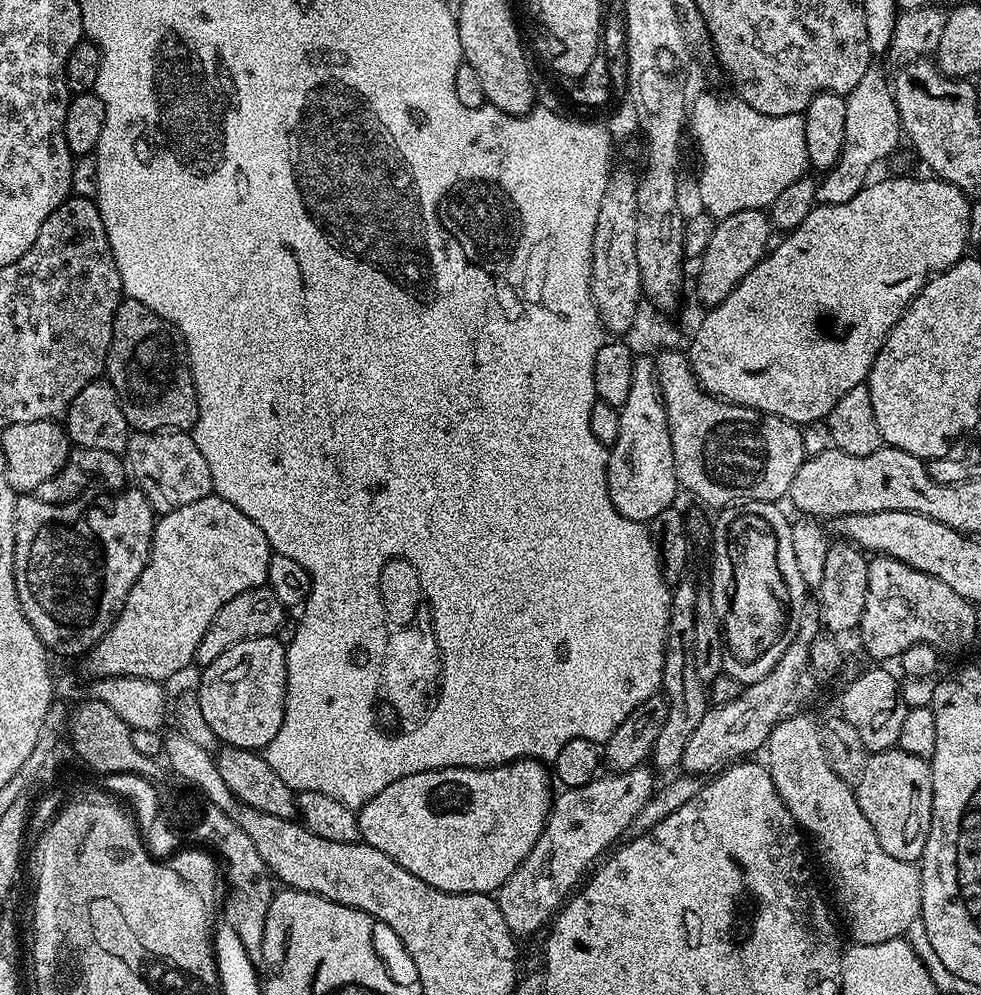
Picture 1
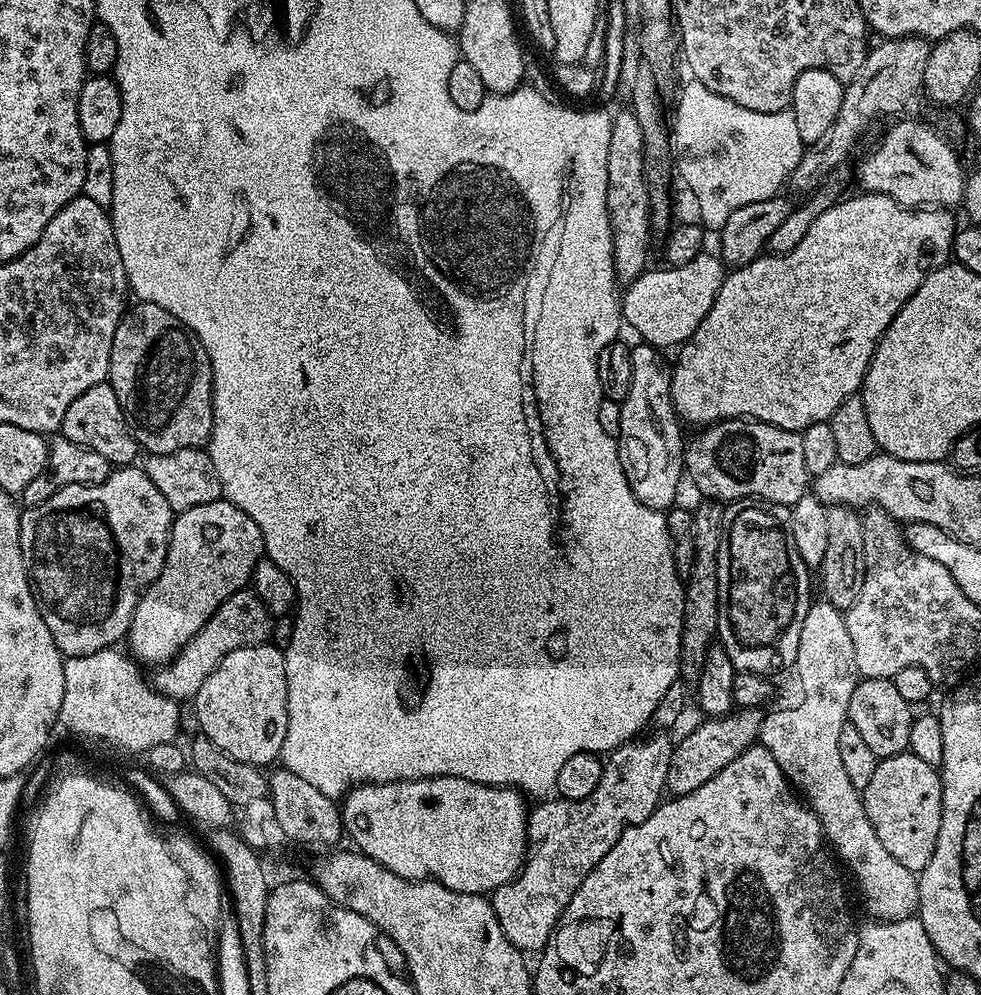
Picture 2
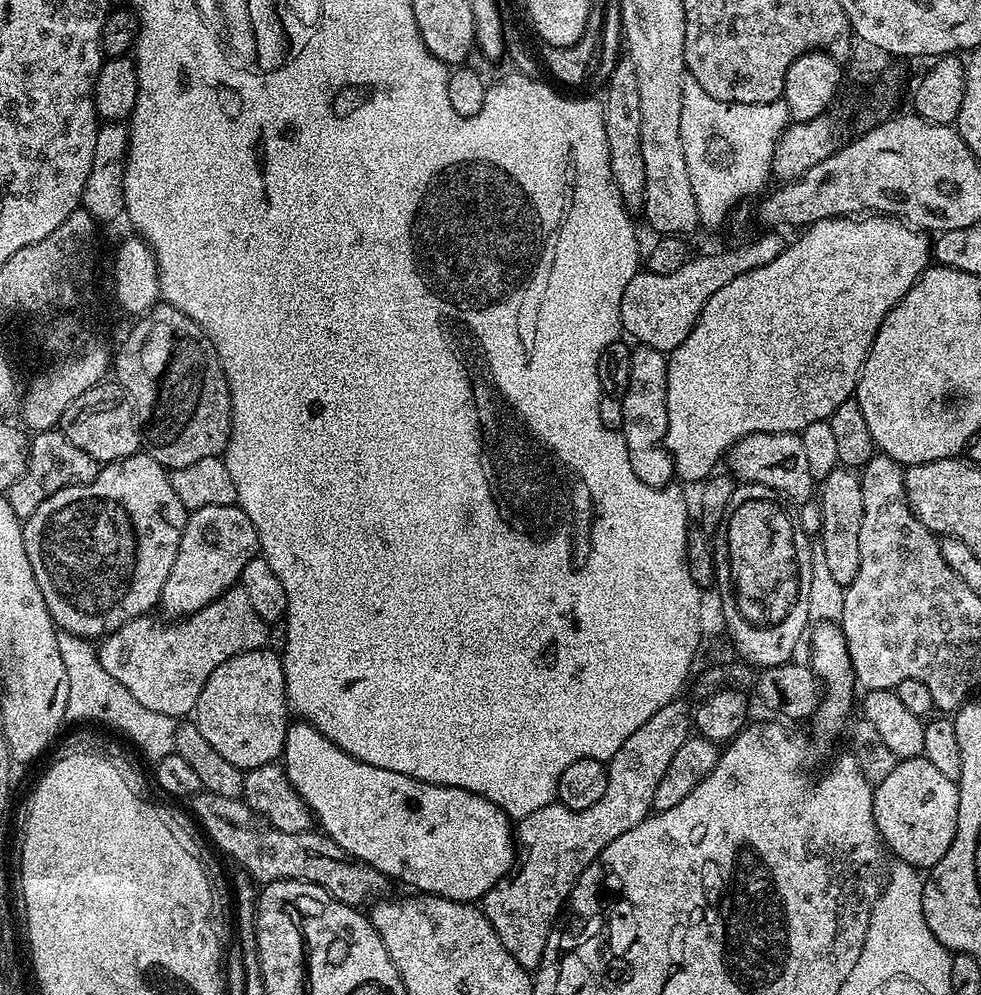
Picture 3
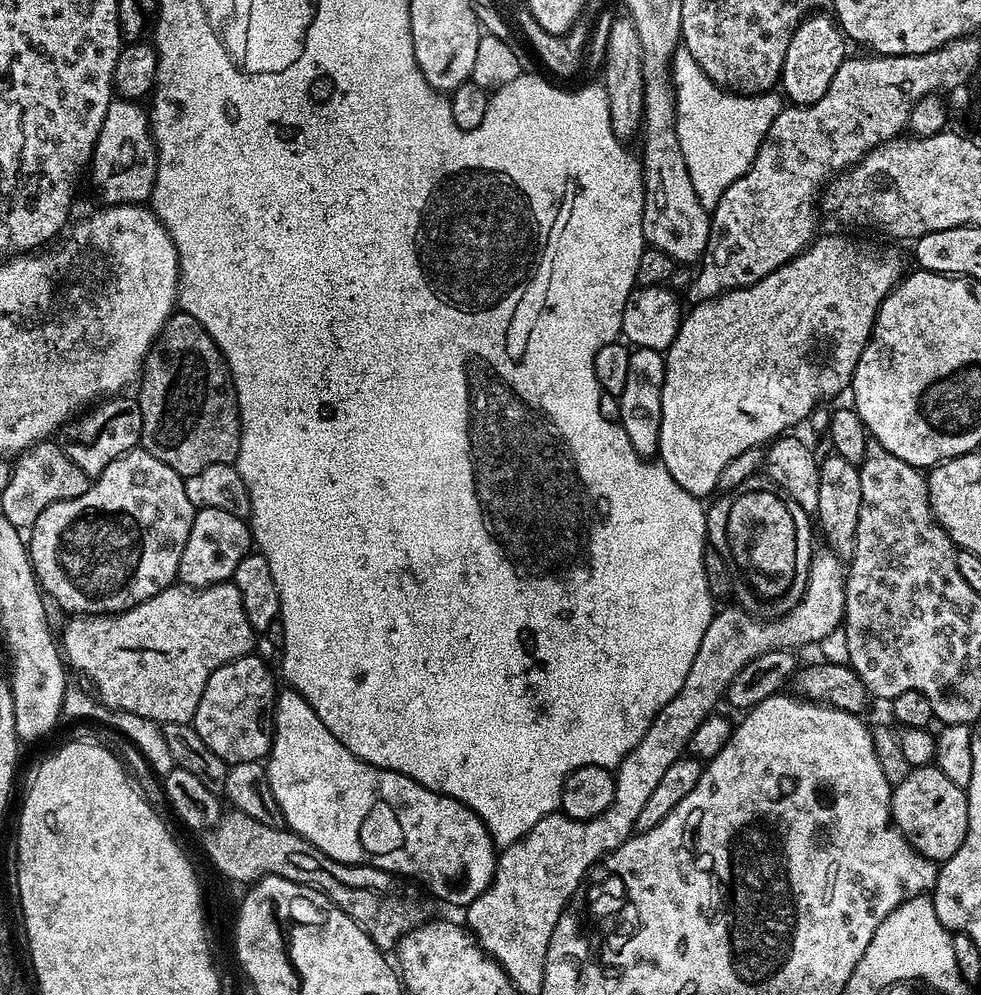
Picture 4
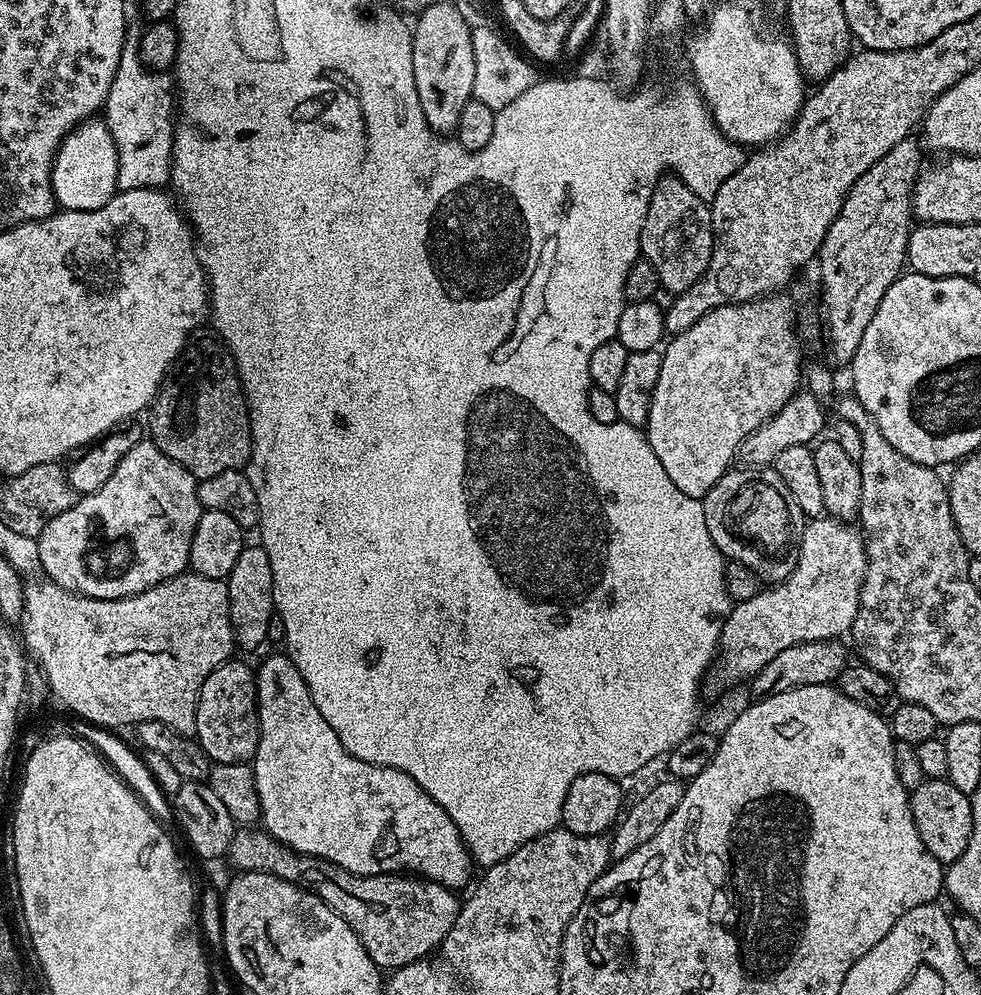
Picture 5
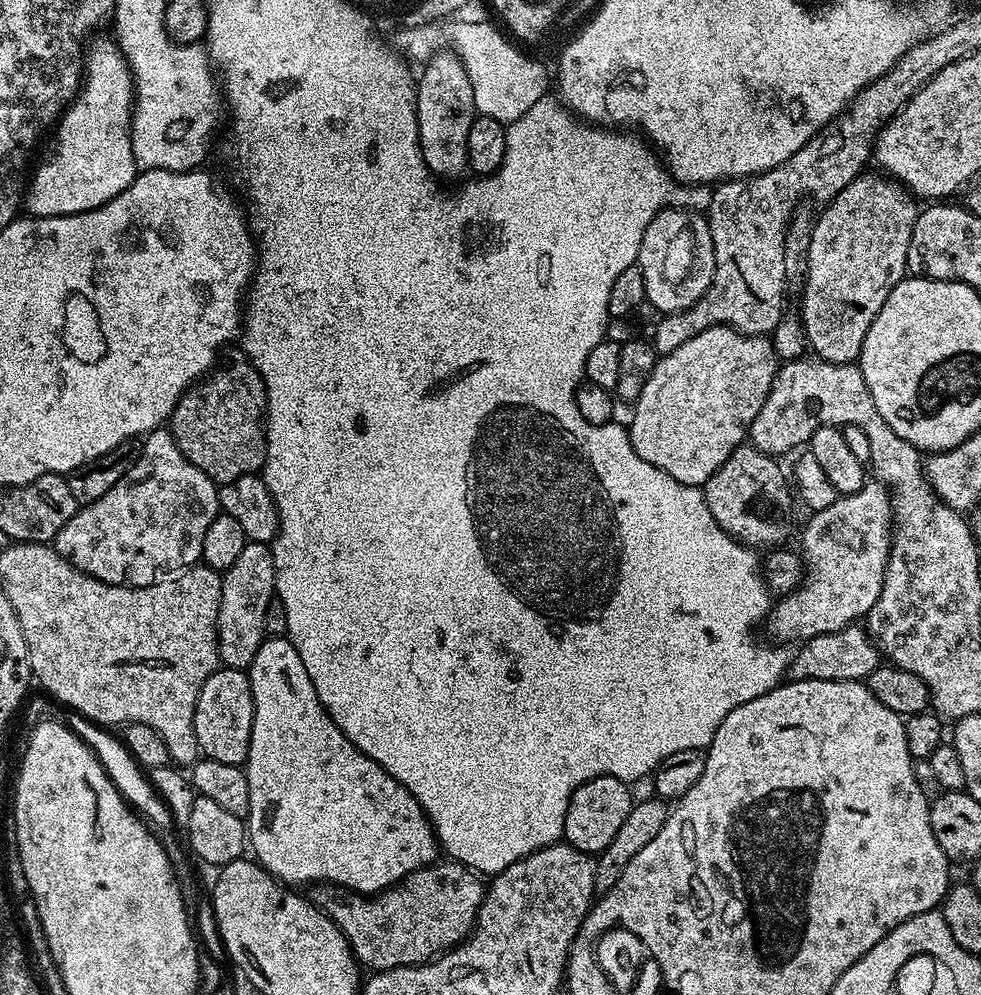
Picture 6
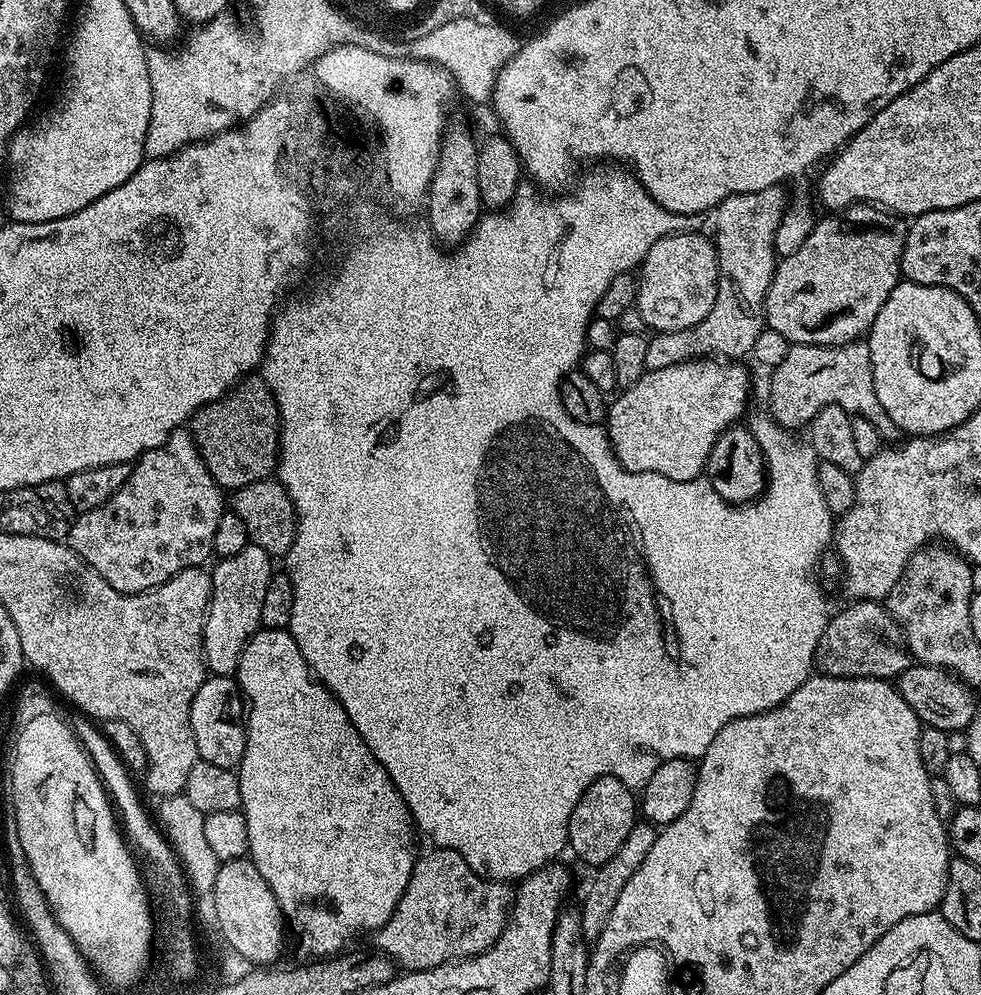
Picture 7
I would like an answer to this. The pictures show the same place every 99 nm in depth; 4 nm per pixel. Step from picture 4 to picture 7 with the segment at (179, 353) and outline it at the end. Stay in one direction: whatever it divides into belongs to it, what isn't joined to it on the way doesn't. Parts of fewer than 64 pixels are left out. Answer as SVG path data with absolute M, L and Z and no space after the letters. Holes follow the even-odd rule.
M256 374L239 381L227 394L219 396L214 402L202 406L190 421L190 431L206 462L216 487L221 490L235 490L250 486L250 482L267 480L277 471L280 458L280 411L276 399L266 382Z

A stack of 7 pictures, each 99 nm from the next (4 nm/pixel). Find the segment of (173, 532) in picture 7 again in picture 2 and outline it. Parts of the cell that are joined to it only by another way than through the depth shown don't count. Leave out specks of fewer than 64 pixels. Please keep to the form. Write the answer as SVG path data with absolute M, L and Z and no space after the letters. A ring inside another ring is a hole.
M120 466L111 472L101 484L71 484L65 488L59 488L54 495L42 506L24 508L20 514L20 545L22 546L22 558L28 571L28 580L32 583L32 593L36 595L36 608L42 614L42 622L50 630L50 638L58 646L58 650L65 657L94 654L104 648L119 645L127 637L128 627L134 618L134 610L140 601L140 594L144 592L162 574L162 566L166 562L168 553L168 539L172 533L174 513L170 502L162 498L158 486L150 482L150 478L140 466Z

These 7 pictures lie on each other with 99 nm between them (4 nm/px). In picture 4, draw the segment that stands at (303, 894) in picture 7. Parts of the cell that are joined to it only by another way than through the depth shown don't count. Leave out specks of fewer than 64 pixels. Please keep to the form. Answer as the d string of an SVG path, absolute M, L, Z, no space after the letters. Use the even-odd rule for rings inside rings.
M284 690L276 697L276 712L272 715L272 749L268 751L266 767L270 790L274 790L274 798L278 802L281 814L284 815L284 822L288 831L296 832L302 838L306 838L306 842L318 846L318 850L322 850L322 854L330 854L330 858L334 858L338 862L369 864L372 868L377 868L383 872L391 872L392 875L401 878L407 878L409 881L427 889L437 901L439 901L438 899L445 900L448 904L470 905L474 902L474 898L478 898L490 886L492 875L496 872L498 848L497 845L492 843L492 835L489 834L484 820L478 818L478 814L474 814L474 810L470 810L462 802L458 802L446 794L438 794L434 790L414 782L414 778L410 778L406 774L379 768L370 762L360 760L354 754L350 754L350 750L346 750L346 746L342 746L342 742L338 742L338 738L334 738L334 734L330 734L330 730L326 730L322 718L318 718L318 714L312 709L310 702L306 702L306 698L302 698L302 694Z

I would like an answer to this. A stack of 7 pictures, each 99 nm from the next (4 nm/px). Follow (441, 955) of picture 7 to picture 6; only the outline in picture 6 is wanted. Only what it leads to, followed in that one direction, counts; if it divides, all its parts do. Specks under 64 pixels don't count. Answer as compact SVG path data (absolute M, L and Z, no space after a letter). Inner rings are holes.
M451 858L445 861L445 864L437 862L427 868L419 868L404 877L399 884L386 888L379 894L364 895L328 882L315 889L317 892L314 900L342 930L352 948L352 955L365 969L368 967L368 970L389 972L391 968L423 964L440 953L447 952L461 940L468 939L472 929L476 927L476 915L484 901L485 881L471 868L466 868Z

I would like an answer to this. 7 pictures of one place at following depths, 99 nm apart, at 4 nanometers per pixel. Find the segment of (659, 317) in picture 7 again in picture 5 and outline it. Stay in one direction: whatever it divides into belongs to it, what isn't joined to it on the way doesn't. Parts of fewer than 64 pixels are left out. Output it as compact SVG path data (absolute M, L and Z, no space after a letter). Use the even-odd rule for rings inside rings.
M665 174L654 186L646 222L642 222L640 255L654 266L666 293L685 292L702 278L712 253L712 210L709 201L696 196L675 174Z

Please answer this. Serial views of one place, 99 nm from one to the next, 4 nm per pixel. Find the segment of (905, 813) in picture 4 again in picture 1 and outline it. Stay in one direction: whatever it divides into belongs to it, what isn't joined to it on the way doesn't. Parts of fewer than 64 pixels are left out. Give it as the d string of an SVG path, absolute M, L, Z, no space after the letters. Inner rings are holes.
M900 747L869 755L854 791L858 806L878 836L883 850L891 857L919 861L926 850L926 838L932 821L932 769L929 761L914 758Z

